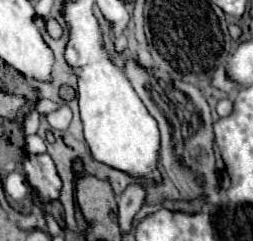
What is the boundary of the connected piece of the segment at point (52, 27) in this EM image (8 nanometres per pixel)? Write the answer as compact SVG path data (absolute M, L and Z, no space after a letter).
M43 19L43 21L45 21L45 29L47 29L47 35L49 35L49 37L53 37L53 39L63 37L65 27L63 27L57 19Z

